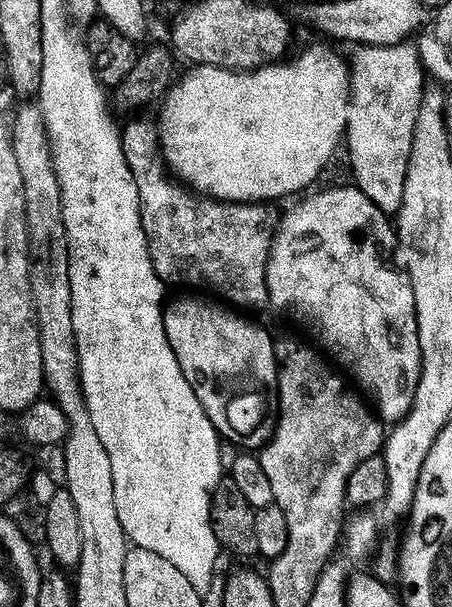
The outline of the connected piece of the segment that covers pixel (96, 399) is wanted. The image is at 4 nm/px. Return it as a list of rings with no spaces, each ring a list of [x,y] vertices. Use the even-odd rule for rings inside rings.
[[[61,16],[41,22],[43,62],[39,107],[53,150],[53,169],[57,171],[63,226],[69,243],[71,322],[77,343],[81,395],[85,397],[91,426],[95,426],[95,434],[99,434],[99,442],[103,442],[103,450],[111,458],[115,510],[128,543],[165,558],[193,588],[206,590],[213,584],[219,553],[210,520],[210,500],[213,489],[223,479],[222,441],[199,398],[195,398],[193,387],[183,378],[165,337],[161,321],[163,281],[153,269],[141,229],[137,187],[125,161],[119,124],[109,113],[111,104],[97,78],[86,41],[82,37],[80,40],[73,33],[74,25]]]

